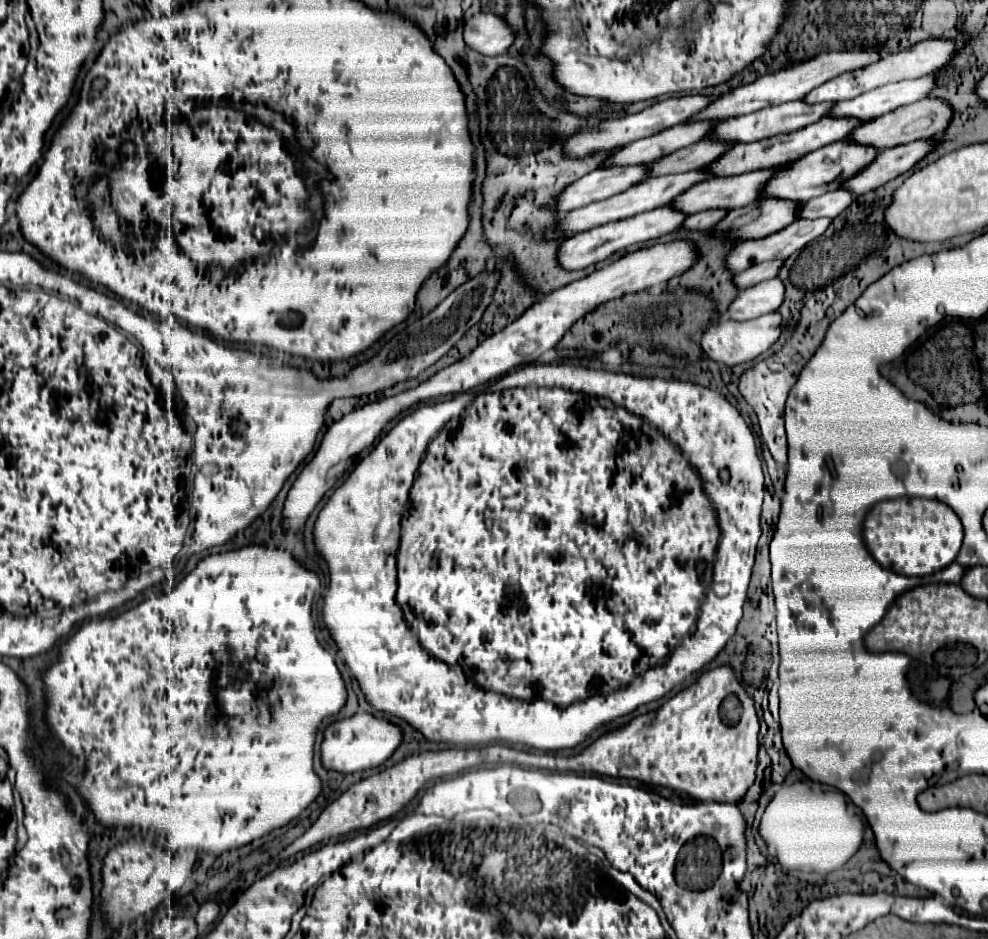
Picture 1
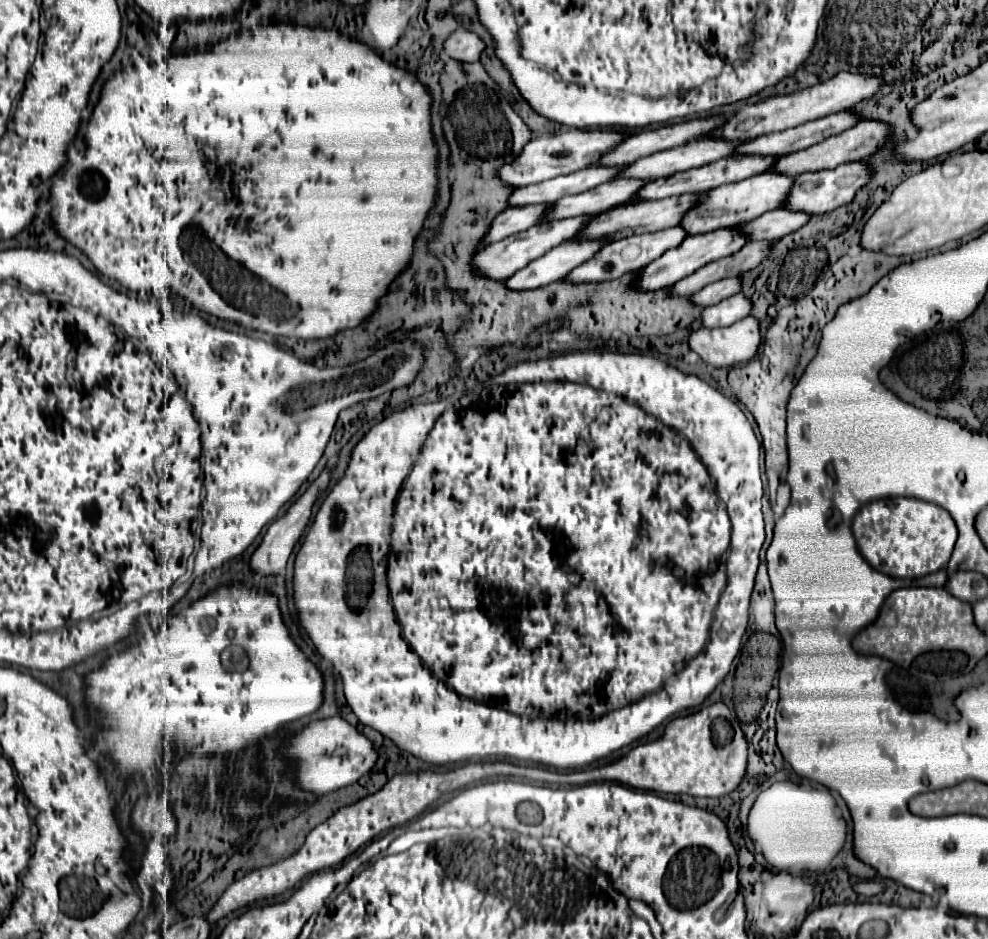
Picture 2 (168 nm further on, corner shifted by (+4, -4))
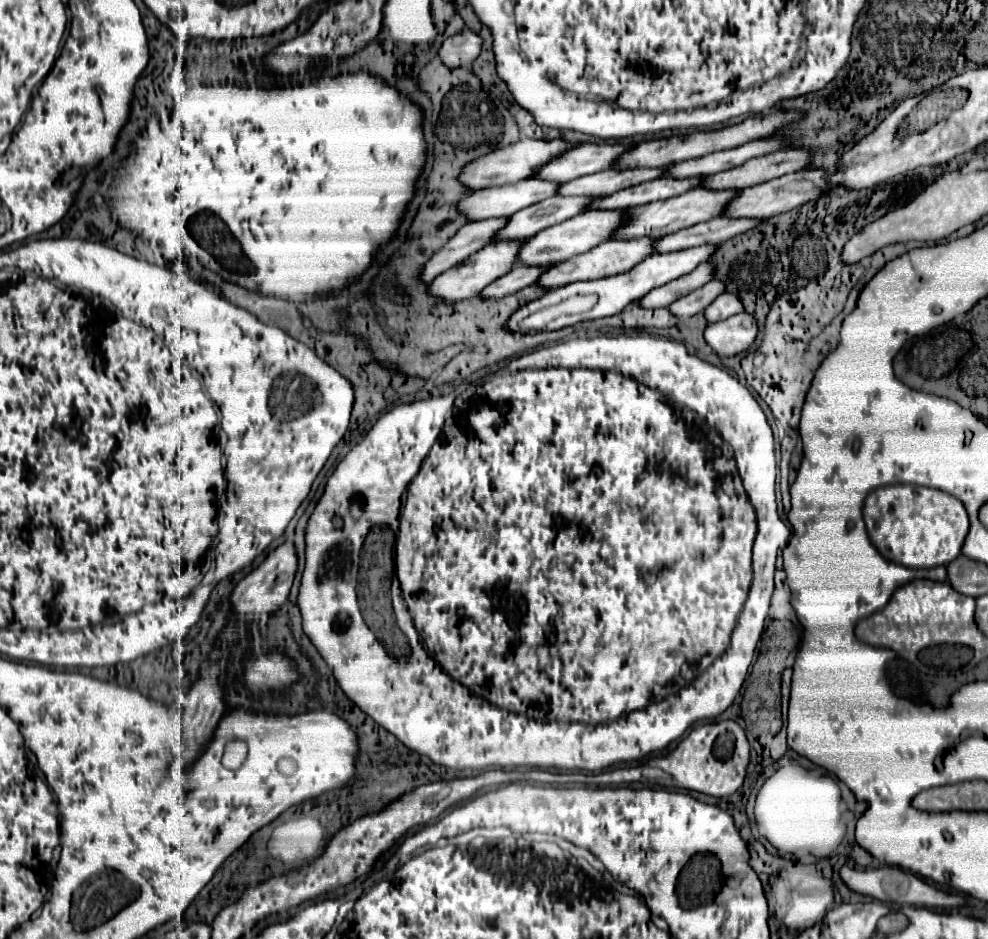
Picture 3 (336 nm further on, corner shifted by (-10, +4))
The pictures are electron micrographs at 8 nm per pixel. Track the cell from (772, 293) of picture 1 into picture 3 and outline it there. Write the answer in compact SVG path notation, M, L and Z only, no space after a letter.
M722 293L704 309L704 315L706 315L708 323L716 323L716 321L724 321L736 313L742 313L742 311L744 311L744 307L742 307L740 297L736 297L732 293Z

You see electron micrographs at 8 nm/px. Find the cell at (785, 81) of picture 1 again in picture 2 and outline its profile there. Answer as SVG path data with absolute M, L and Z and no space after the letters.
M694 119L694 121L658 127L652 131L642 131L638 135L628 137L620 145L608 149L596 165L600 165L600 167L632 165L634 161L648 157L652 153L680 147L688 141L694 141L694 139L710 133L710 129L714 129L714 125L720 125L720 123L722 123L722 119Z

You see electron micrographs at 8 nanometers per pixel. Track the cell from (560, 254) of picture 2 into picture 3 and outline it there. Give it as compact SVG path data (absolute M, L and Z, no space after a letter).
M516 265L510 273L506 273L504 277L500 277L498 281L490 283L482 295L484 297L506 297L506 295L512 295L528 285L536 285L538 279L548 271L548 265L546 267L536 267L536 265Z

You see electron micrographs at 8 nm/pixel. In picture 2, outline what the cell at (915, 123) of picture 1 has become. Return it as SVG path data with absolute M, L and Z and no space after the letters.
M860 121L856 127L852 129L846 129L834 137L828 137L826 141L814 145L814 147L808 147L804 151L796 151L796 153L790 153L786 157L782 157L780 161L774 161L774 165L770 167L772 173L778 173L778 175L788 175L788 177L796 177L800 173L806 173L806 171L820 171L820 169L834 169L842 163L850 163L850 161L860 161L868 155L872 155L876 149L880 149L884 145L884 141L888 139L888 129L882 129L878 123L874 121Z

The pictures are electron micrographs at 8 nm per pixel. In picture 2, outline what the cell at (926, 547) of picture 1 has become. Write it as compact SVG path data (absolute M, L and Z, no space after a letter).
M884 497L860 507L852 521L852 533L864 559L890 577L914 579L946 569L958 529L946 509L912 497Z

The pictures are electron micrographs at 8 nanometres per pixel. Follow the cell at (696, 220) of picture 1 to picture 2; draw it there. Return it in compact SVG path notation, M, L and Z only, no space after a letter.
M670 227L670 229L656 231L656 233L642 233L642 235L632 235L632 237L612 241L612 243L604 245L590 261L584 261L576 269L572 269L564 281L578 285L578 283L602 283L602 281L620 279L622 275L626 275L630 271L640 271L642 267L652 263L656 257L660 257L668 249L678 247L684 241L684 237L686 237L686 233L682 227Z

